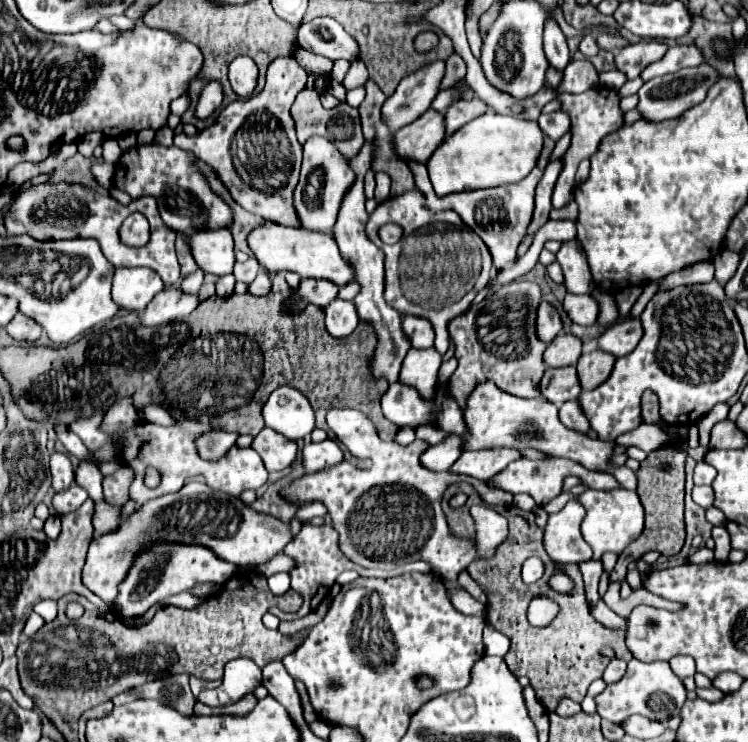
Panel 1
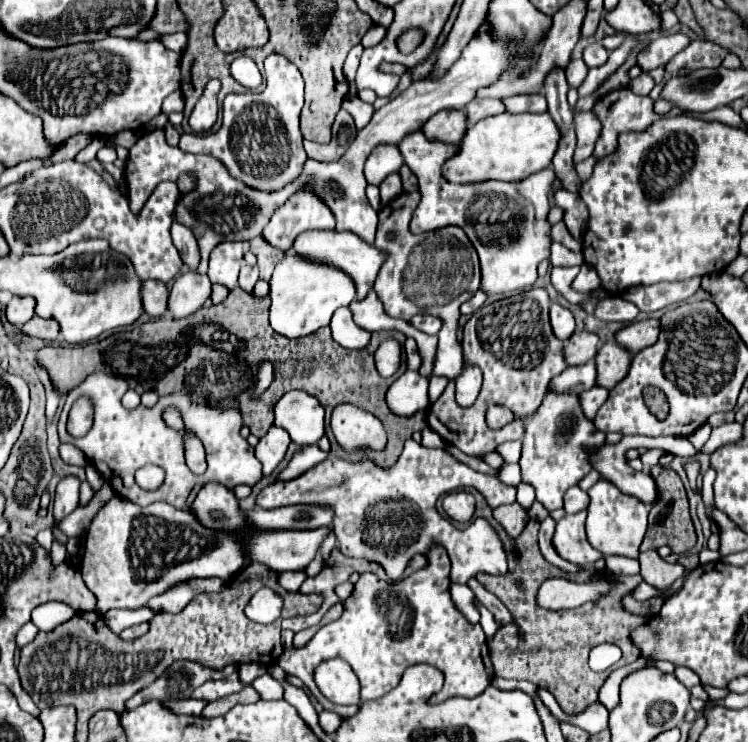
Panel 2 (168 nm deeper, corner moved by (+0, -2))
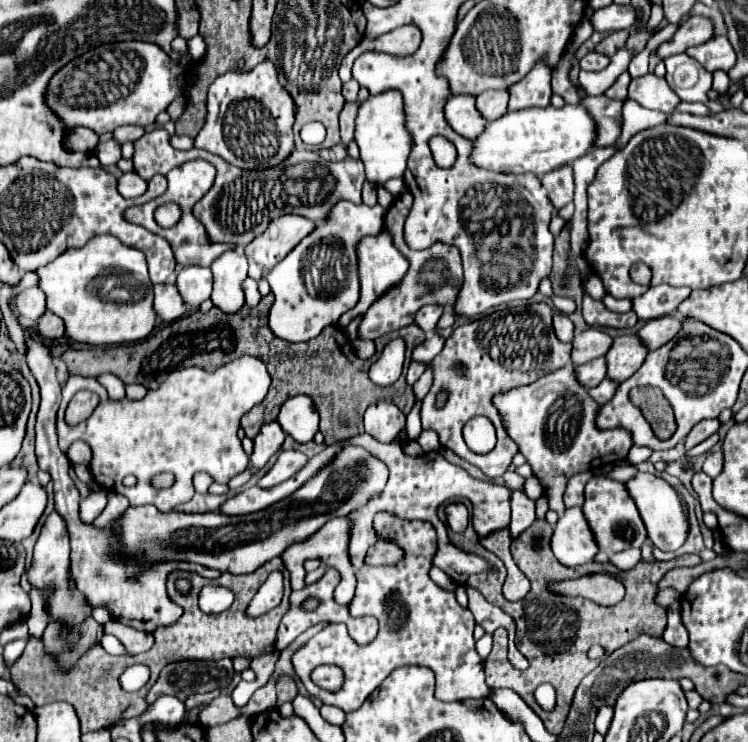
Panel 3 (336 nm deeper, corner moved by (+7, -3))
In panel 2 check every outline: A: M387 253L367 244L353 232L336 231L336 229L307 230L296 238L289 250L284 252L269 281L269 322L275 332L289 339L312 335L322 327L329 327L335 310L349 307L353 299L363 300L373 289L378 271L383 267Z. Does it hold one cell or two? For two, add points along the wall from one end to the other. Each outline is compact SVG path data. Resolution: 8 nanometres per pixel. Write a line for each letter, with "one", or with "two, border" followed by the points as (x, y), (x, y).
A: two, border (284, 254), (297, 254), (313, 263), (330, 264), (339, 268), (353, 282), (356, 297)

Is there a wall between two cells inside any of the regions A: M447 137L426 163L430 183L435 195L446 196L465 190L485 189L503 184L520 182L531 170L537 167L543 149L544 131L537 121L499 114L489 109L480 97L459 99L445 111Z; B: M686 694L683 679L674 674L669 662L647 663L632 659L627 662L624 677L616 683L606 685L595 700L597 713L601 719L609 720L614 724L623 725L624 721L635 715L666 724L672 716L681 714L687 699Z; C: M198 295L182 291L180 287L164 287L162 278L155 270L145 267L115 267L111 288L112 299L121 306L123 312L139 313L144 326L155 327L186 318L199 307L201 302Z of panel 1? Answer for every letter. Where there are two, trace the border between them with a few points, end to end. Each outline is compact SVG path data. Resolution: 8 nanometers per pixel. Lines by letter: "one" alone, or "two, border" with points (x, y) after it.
A: two, border (488, 108), (484, 113), (447, 135)
B: one
C: two, border (165, 287), (151, 300), (139, 313)

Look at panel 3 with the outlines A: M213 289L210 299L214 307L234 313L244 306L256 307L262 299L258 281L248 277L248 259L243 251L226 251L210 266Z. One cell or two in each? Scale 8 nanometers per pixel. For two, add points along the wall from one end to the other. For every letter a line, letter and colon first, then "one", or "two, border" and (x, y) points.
A: two, border (248, 277), (241, 283), (246, 305)

